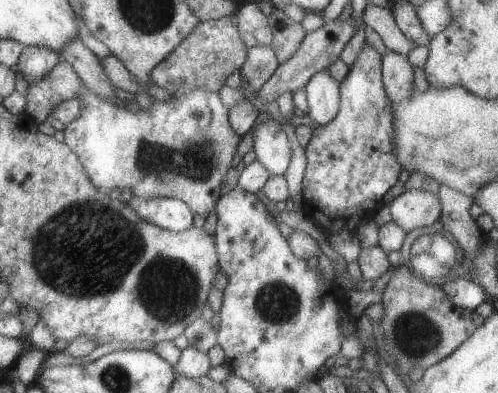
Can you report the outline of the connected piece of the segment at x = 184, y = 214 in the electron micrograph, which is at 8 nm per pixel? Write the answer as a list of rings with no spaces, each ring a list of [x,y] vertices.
[[[156,197],[151,199],[134,198],[127,203],[132,210],[145,221],[151,222],[163,229],[182,232],[194,224],[195,215],[190,206],[180,199],[170,197]]]

